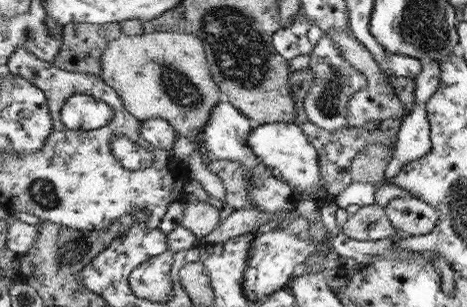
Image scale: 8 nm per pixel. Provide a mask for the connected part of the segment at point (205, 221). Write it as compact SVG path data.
M188 200L187 206L183 209L181 226L202 239L217 229L221 222L219 212L218 208L208 202Z

